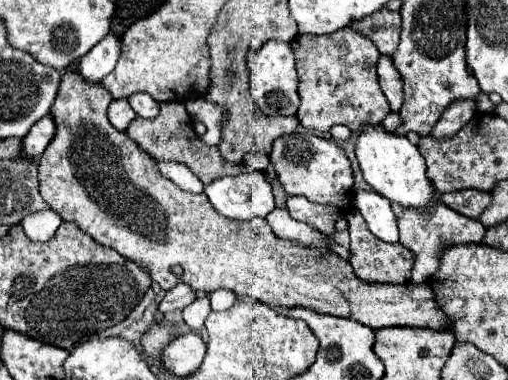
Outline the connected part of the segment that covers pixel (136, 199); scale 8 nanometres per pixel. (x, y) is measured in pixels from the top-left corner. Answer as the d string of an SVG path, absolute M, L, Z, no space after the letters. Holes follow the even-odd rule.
M75 65L61 73L59 93L53 103L51 115L57 125L55 137L41 155L39 161L39 185L41 197L51 205L63 221L75 223L81 231L91 235L97 243L115 249L119 255L135 261L149 277L161 285L161 289L173 289L177 283L187 283L193 291L231 289L237 295L247 295L253 301L267 303L271 307L307 307L317 313L355 319L371 329L381 327L427 327L447 329L445 315L433 301L433 291L425 283L407 285L371 285L359 281L347 261L337 253L319 253L295 245L291 241L273 235L265 219L253 217L251 221L235 221L215 213L215 207L207 201L205 193L193 195L179 189L171 179L157 171L157 161L145 153L125 133L117 131L107 119L107 107L111 97L101 85L83 85ZM173 265L183 267L183 277L171 273Z

